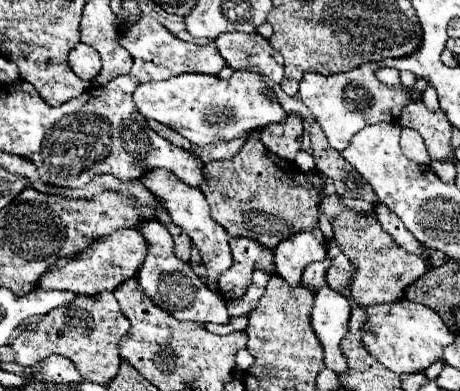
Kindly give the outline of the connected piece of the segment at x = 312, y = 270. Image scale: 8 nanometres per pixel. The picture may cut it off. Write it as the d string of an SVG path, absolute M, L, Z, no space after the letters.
M325 258L325 260L321 260L321 262L309 264L309 266L305 268L305 272L303 272L303 280L301 280L301 282L303 282L305 286L313 288L313 290L323 288L323 286L327 284L327 282L325 282L325 274L327 274L329 266L331 266L331 258Z

